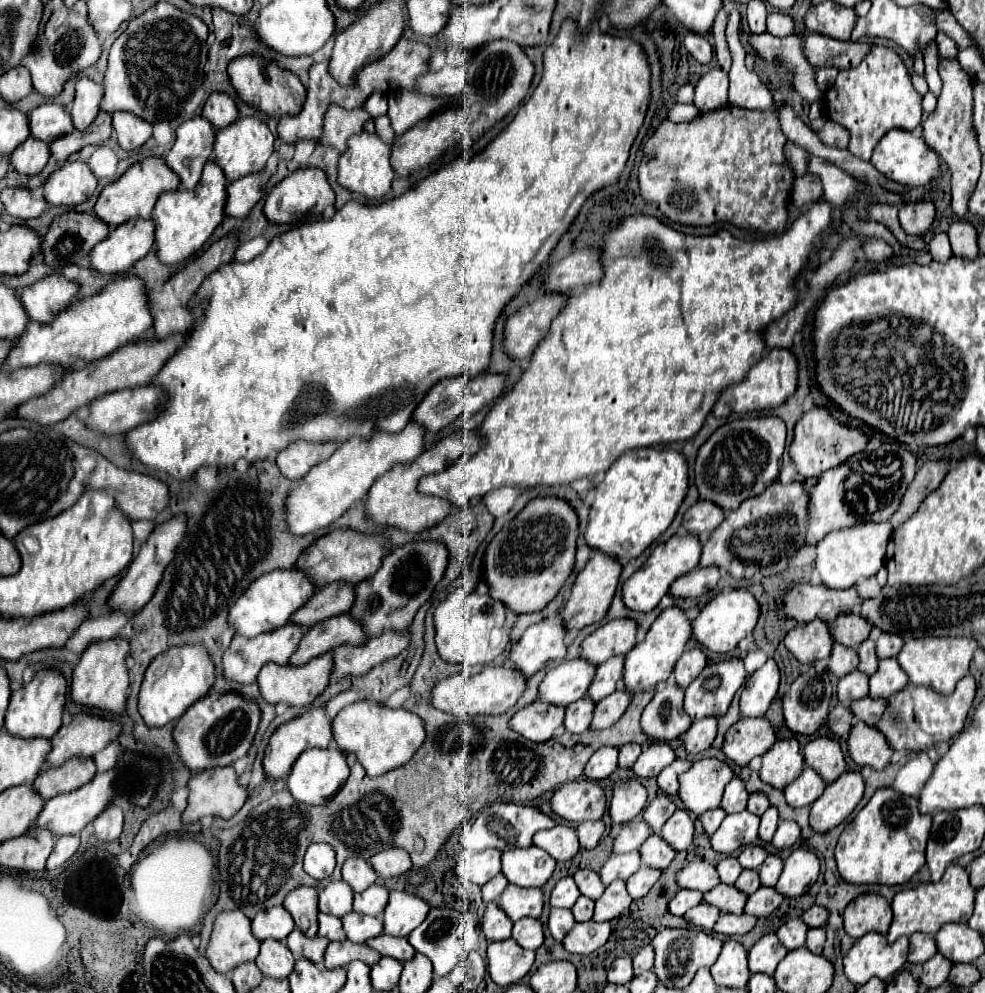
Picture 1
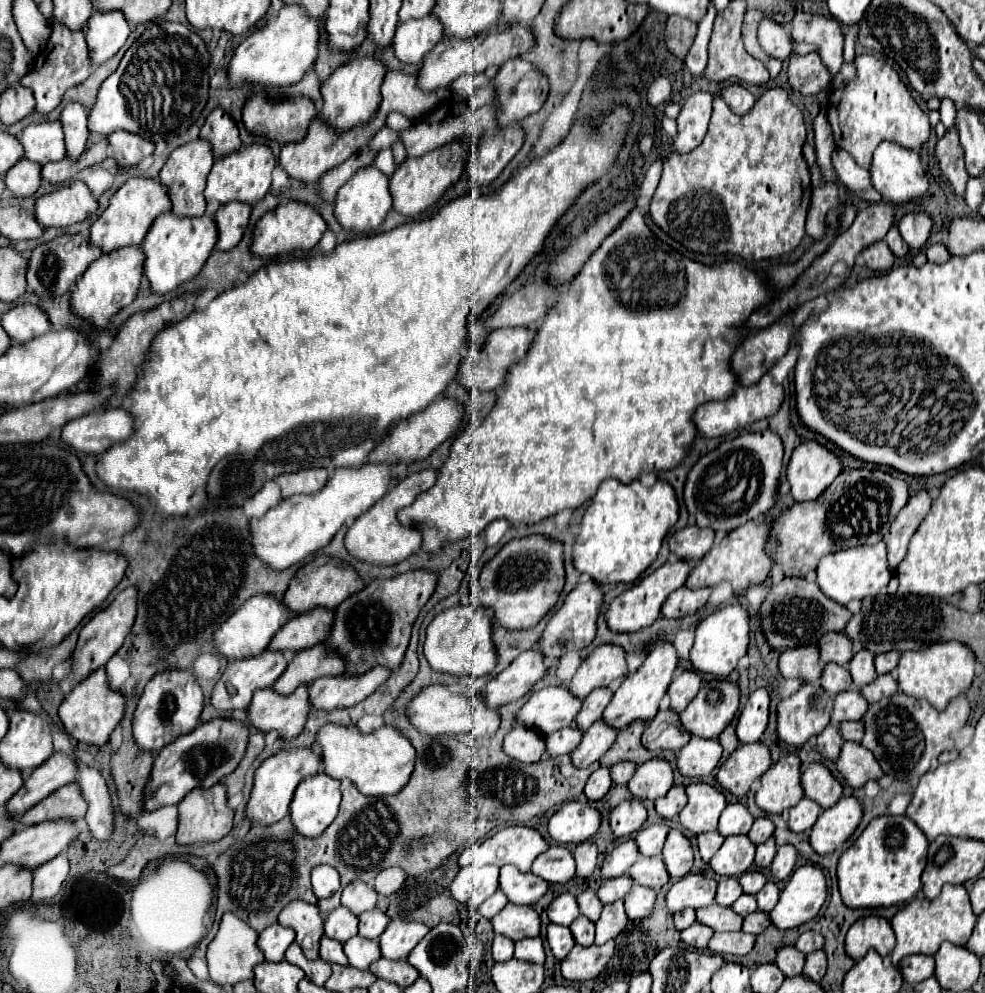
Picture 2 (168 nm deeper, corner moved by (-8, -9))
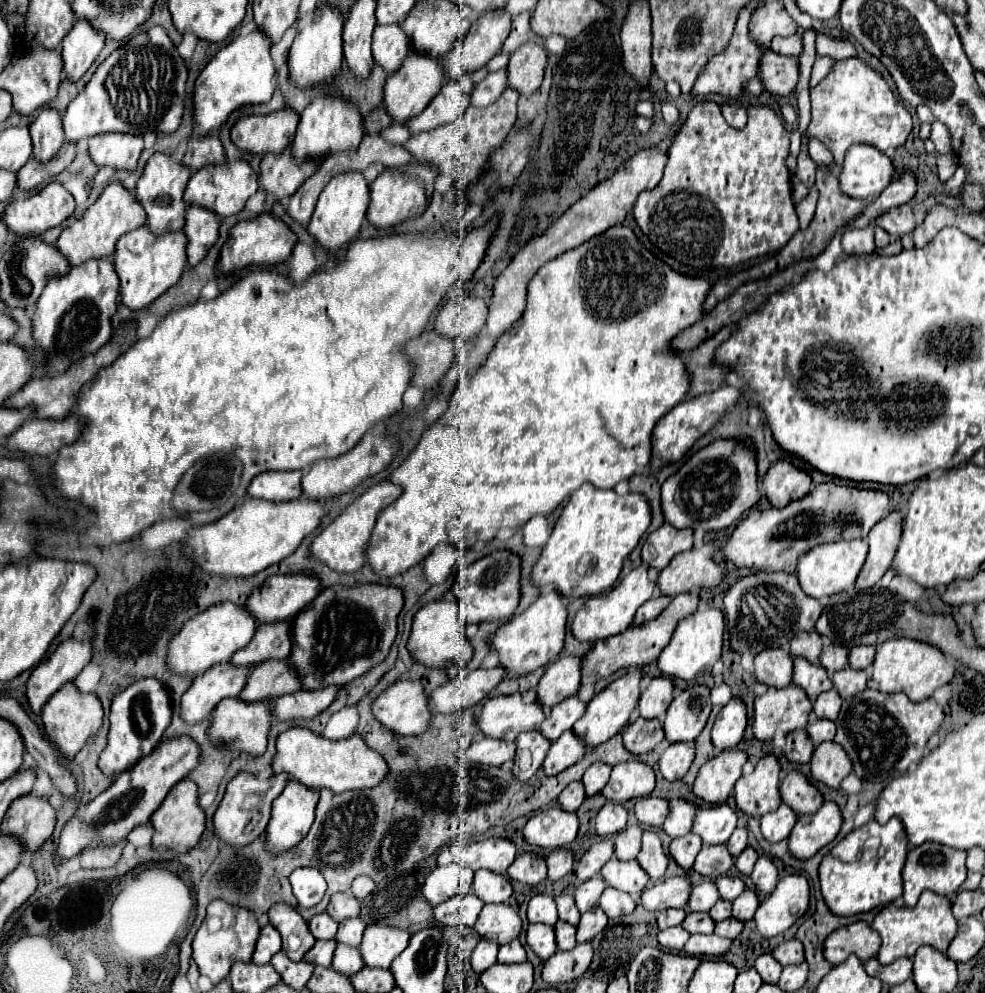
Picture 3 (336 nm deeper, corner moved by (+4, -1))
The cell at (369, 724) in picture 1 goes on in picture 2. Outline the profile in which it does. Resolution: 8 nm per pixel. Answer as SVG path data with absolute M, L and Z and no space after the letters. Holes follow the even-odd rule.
M322 725L314 743L322 755L324 773L340 781L348 779L362 795L396 795L414 771L414 747L410 747L410 741L398 735L398 729L394 727L384 725L378 731L364 735L352 725Z

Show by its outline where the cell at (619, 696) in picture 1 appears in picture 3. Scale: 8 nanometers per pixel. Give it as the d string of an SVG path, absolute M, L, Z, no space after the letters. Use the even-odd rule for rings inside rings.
M572 729L566 731L560 739L556 739L544 759L544 773L546 775L558 775L560 771L568 769L576 761L580 761L586 753L586 741L576 735Z

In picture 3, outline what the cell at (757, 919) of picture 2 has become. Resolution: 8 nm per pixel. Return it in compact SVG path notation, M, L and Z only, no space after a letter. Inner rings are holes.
M730 917L730 919L724 919L724 921L718 921L718 923L716 923L716 933L718 933L718 935L722 935L722 937L736 939L736 937L740 935L742 927L744 927L744 923L742 923L740 919Z

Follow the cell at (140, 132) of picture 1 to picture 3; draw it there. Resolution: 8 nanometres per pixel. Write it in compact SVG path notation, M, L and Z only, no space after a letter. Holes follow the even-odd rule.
M102 133L88 139L92 161L102 167L110 165L116 169L136 169L138 157L144 149L140 135L130 133Z

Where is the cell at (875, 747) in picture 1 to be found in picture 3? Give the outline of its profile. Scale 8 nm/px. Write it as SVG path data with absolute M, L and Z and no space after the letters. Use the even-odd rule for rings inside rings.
M834 741L820 743L816 747L810 767L814 779L826 783L832 789L838 789L842 779L852 773L850 755L846 755L846 751L842 751L842 747L838 747L838 743Z

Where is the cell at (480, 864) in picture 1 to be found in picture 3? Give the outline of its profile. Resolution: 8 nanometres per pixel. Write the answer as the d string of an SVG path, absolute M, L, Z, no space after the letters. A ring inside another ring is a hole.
M450 863L446 867L436 867L424 881L422 893L426 895L430 905L438 905L458 893L464 893L466 889L460 883L462 877L462 867L458 863Z

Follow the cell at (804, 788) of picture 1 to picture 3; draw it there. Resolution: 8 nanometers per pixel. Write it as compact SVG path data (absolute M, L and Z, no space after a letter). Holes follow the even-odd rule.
M782 803L776 811L762 815L760 827L762 827L764 839L768 839L772 843L786 839L790 835L792 827L796 825L796 819L798 819L798 815L794 815L794 811L790 811L790 807L786 807L786 803Z

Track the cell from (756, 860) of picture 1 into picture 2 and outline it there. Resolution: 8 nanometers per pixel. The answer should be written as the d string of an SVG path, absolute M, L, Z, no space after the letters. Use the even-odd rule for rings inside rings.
M752 869L752 871L746 871L746 875L738 877L738 881L740 881L740 887L746 895L756 895L764 887L766 877L758 869Z

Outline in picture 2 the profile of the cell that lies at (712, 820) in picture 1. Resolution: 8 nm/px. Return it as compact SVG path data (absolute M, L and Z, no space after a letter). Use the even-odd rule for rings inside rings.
M718 831L698 835L698 851L700 851L702 861L708 863L716 855L716 851L722 847L722 843L724 843L724 839L722 839L722 835L718 835Z

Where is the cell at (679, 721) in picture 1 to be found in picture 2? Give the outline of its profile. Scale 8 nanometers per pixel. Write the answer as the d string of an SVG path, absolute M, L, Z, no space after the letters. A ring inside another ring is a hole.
M670 709L658 711L642 733L642 745L648 751L664 751L664 749L680 751L688 739L690 735L682 731L680 717L674 715L674 711Z

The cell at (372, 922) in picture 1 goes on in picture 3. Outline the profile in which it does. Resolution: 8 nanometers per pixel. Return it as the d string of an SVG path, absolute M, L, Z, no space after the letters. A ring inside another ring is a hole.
M338 943L336 951L334 951L334 961L332 967L344 975L354 975L358 973L364 963L362 963L362 955L358 955L358 947L346 947L346 943Z

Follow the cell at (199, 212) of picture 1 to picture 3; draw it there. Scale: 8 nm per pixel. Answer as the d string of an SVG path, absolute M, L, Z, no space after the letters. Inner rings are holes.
M146 227L128 231L116 243L114 265L120 277L122 303L130 309L142 309L180 281L186 267L186 235L184 231L172 231L158 239L156 235L150 235Z

